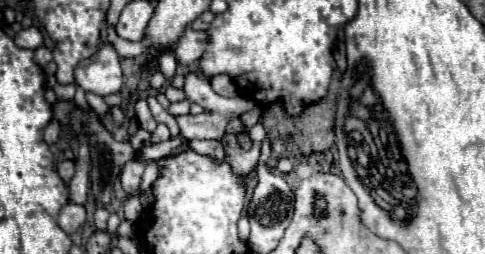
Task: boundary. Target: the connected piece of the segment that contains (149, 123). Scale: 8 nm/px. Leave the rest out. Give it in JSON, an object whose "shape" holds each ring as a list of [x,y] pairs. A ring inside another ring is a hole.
{"shape":[[[141,99],[135,103],[135,115],[138,119],[140,127],[147,130],[150,133],[153,133],[157,127],[157,122],[155,122],[155,119],[152,116],[149,108],[147,106],[143,106],[142,102],[147,101]]]}

